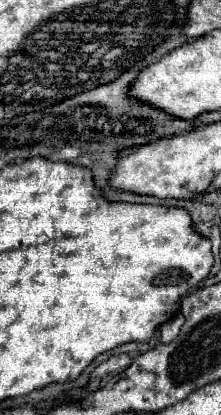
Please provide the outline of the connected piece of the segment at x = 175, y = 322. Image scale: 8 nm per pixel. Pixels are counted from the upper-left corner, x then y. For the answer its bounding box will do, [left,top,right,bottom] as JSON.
[160,312,184,342]

